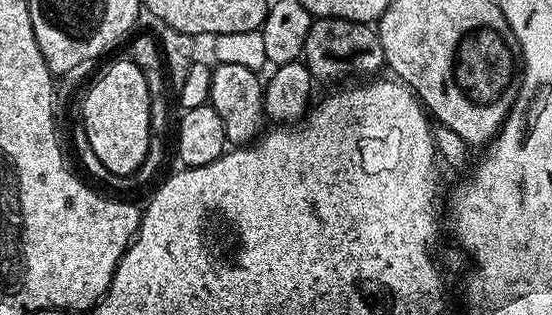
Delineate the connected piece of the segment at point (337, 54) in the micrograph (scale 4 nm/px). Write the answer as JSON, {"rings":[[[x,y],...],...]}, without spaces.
{"rings":[[[313,18],[309,23],[303,61],[310,76],[318,83],[337,82],[352,74],[377,76],[385,66],[383,44],[370,23],[343,20],[342,18]]]}

